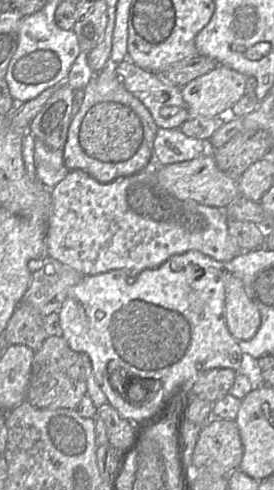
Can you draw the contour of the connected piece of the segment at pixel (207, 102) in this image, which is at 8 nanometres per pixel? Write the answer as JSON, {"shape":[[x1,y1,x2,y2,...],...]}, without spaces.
{"shape":[[217,65,208,73,188,82,181,94,188,106,190,117,227,116,231,108,245,94,247,76,224,65]]}

